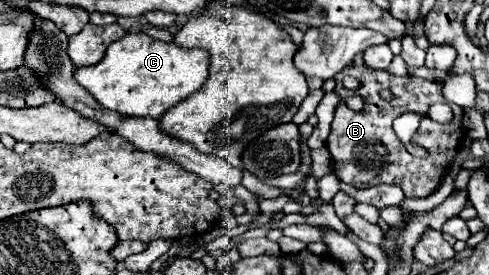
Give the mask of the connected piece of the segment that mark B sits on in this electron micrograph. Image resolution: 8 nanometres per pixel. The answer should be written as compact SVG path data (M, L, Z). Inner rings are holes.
M344 67L338 73L338 77L344 77L344 75L358 77L364 83L364 87L360 87L360 91L350 91L338 79L336 91L342 95L342 99L346 99L350 95L360 95L364 99L364 109L352 111L346 105L338 105L338 109L336 109L330 137L326 143L326 147L332 155L332 161L334 161L332 169L334 169L336 177L358 189L370 189L380 183L390 183L390 185L398 185L406 197L432 195L438 189L440 179L446 173L446 167L456 157L460 141L464 139L464 127L462 127L464 109L454 105L454 119L446 125L440 125L440 123L432 121L426 113L432 103L444 101L442 83L426 81L426 79L418 79L418 77L410 77L410 75L396 77L386 71L372 71L368 67ZM380 89L390 89L394 93L394 99L384 101L380 97ZM408 111L422 115L420 129L412 137L412 143L426 147L430 151L428 159L416 159L414 155L410 155L406 151L404 143L396 137L396 133L392 129L392 121Z

